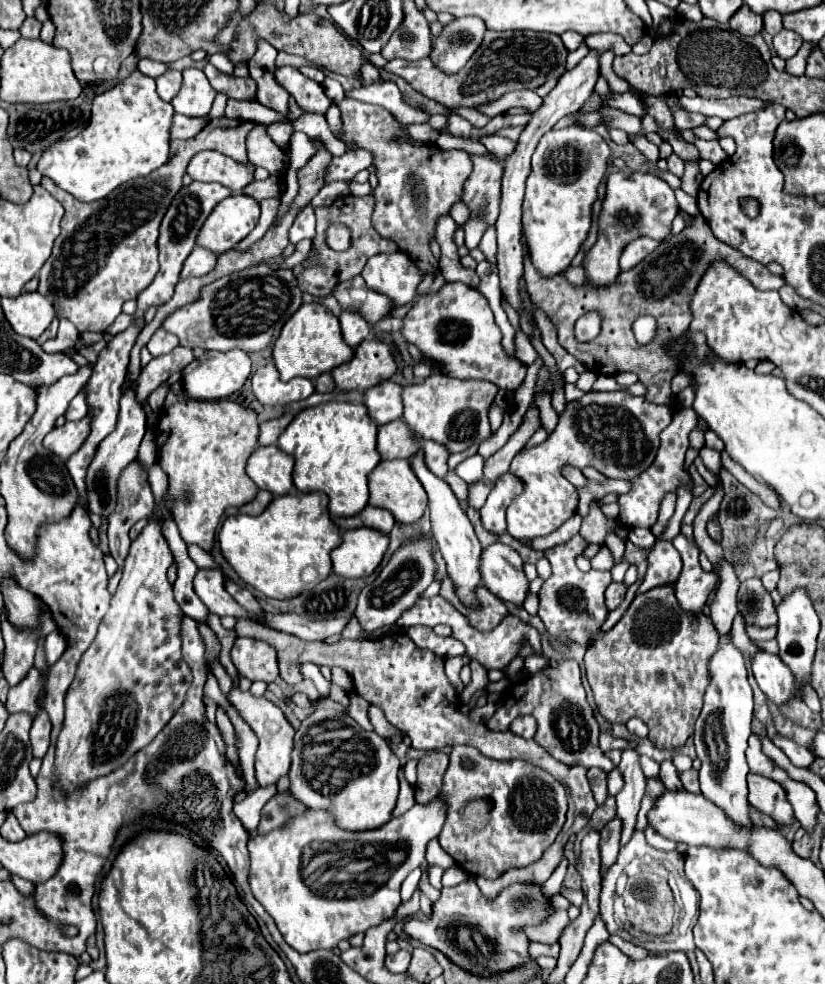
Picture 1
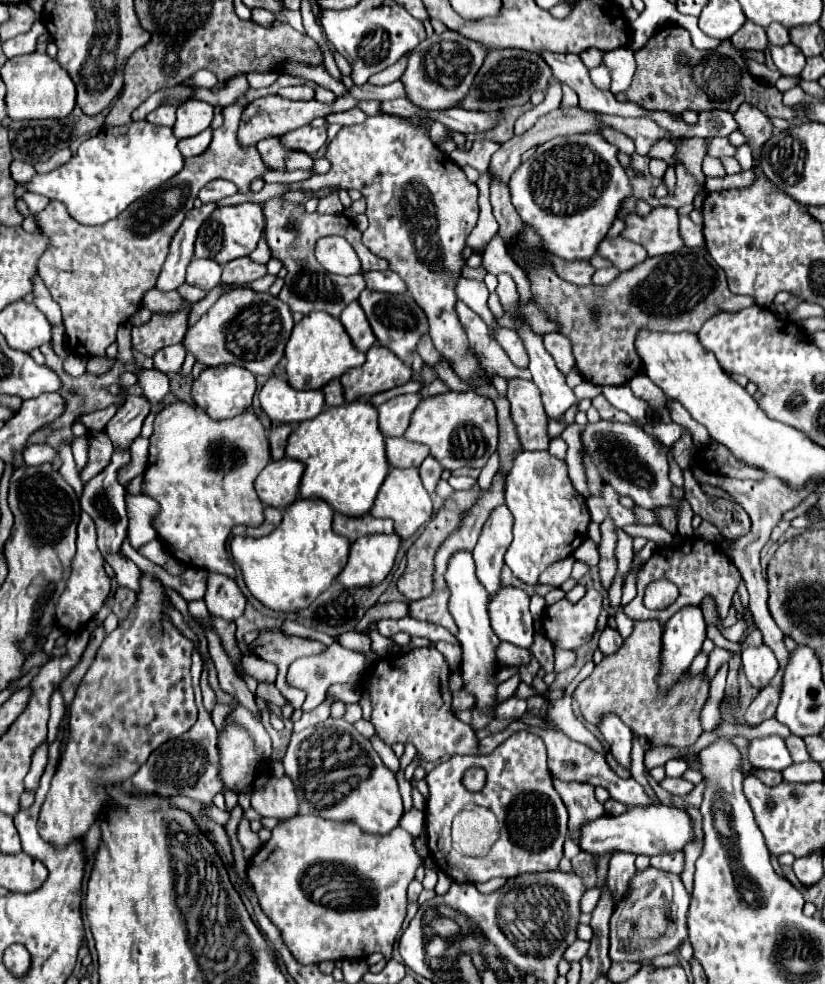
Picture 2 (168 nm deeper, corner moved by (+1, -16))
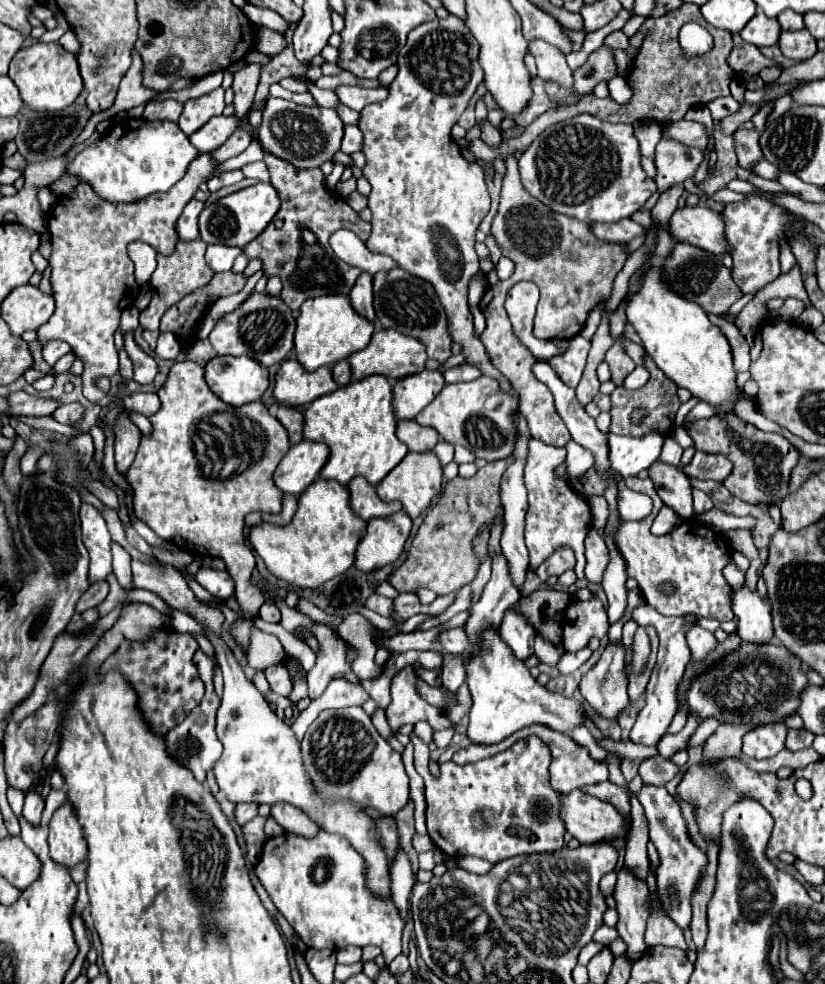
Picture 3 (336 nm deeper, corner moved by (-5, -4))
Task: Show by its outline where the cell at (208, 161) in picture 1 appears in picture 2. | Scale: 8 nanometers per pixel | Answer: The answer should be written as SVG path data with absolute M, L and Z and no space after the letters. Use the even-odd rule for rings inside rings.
M213 180L199 192L199 200L201 202L217 202L217 200L223 200L227 196L233 196L235 192L237 192L237 186L233 182Z

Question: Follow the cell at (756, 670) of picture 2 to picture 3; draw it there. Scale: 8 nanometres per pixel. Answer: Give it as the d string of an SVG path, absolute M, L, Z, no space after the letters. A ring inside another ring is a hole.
M747 586L731 592L733 612L737 616L737 634L749 644L769 644L773 640L773 620L769 604Z

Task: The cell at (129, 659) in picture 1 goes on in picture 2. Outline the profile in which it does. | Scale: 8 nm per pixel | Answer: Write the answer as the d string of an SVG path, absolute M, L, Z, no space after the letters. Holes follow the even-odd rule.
M145 572L141 576L141 594L137 596L137 604L131 616L105 636L91 668L77 688L75 700L71 704L69 744L61 754L51 790L39 814L39 834L53 846L67 846L75 840L85 838L87 830L97 818L101 804L105 802L105 786L129 780L141 768L141 764L145 764L155 748L185 734L197 720L197 706L189 674L193 642L173 626L163 610L165 600L165 590L157 582L157 578Z

